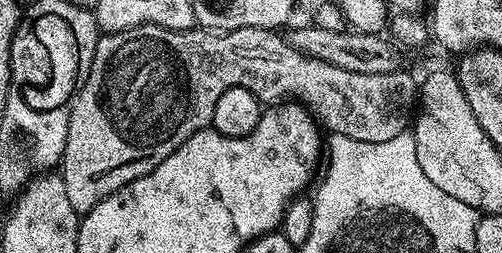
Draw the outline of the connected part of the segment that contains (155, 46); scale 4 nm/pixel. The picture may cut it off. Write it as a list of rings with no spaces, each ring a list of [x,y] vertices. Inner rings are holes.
[[[155,24],[99,35],[96,54],[92,58],[92,66],[88,70],[88,78],[84,82],[84,86],[78,91],[77,96],[75,96],[74,103],[70,106],[68,142],[64,146],[64,154],[60,165],[60,175],[64,182],[64,190],[68,193],[68,202],[72,202],[72,210],[76,210],[80,214],[92,211],[97,204],[104,202],[104,198],[116,194],[116,190],[136,182],[136,178],[140,178],[152,170],[156,170],[156,166],[160,166],[160,162],[164,162],[164,158],[171,156],[188,138],[192,138],[192,134],[211,127],[216,114],[216,102],[220,99],[220,94],[224,94],[224,90],[246,88],[259,102],[266,106],[274,106],[287,100],[297,102],[312,110],[316,108],[320,112],[318,118],[321,125],[329,133],[355,138],[357,141],[388,142],[389,139],[396,138],[409,129],[418,102],[418,82],[417,79],[414,80],[413,76],[407,73],[408,71],[401,69],[384,74],[352,72],[340,68],[340,66],[334,66],[330,62],[320,60],[320,58],[305,56],[300,50],[296,50],[290,45],[289,39],[282,37],[281,40],[278,36],[281,35],[269,28],[233,28],[231,32],[224,32],[221,30],[203,30],[201,27],[195,26],[186,32],[177,32],[176,30],[164,30]]]

